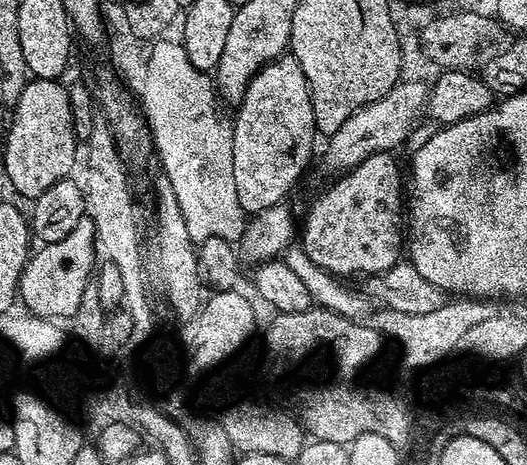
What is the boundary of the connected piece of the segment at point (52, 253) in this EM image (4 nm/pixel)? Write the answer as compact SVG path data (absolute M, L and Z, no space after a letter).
M86 216L75 224L75 229L63 240L44 243L29 255L29 263L21 277L19 302L28 313L52 320L72 319L75 308L79 308L79 300L83 300L83 292L94 277L97 252L96 226Z

